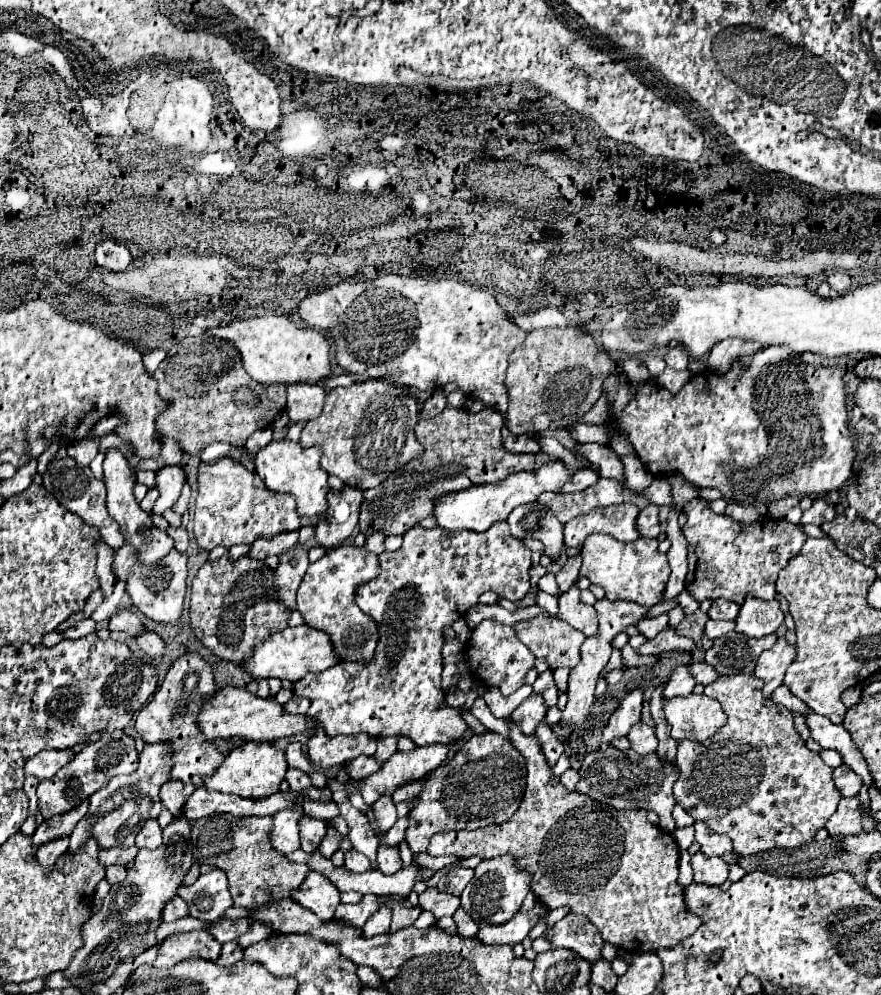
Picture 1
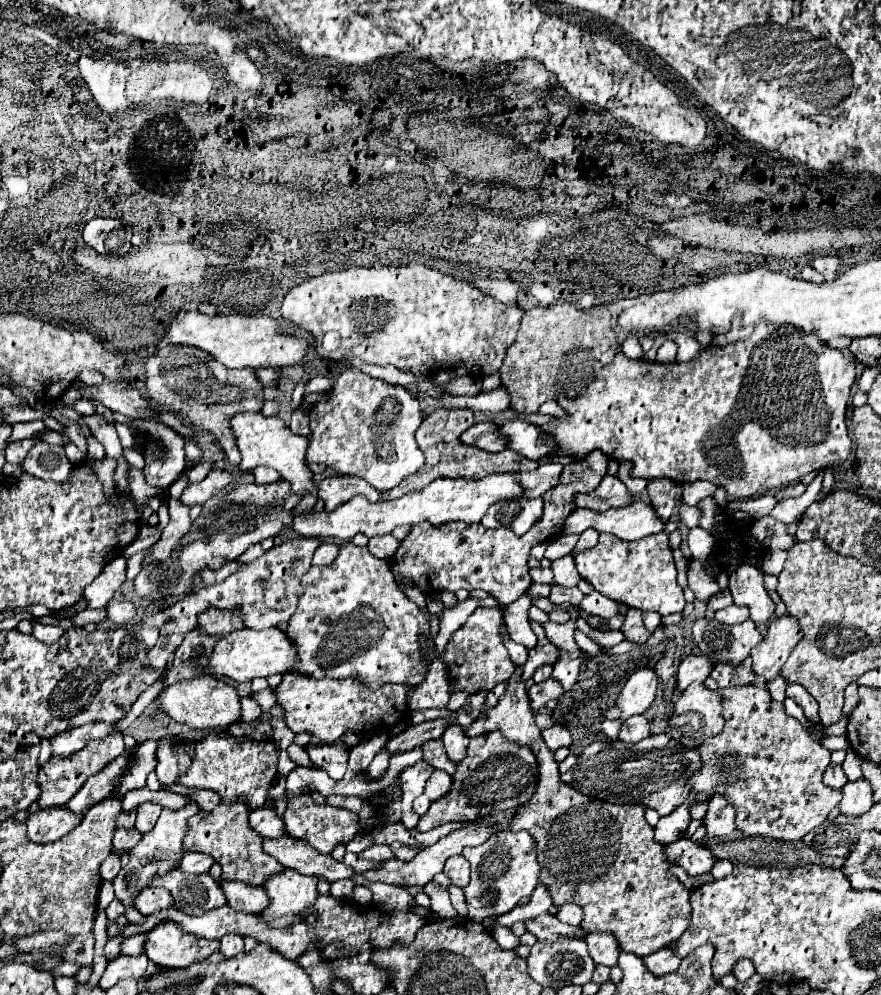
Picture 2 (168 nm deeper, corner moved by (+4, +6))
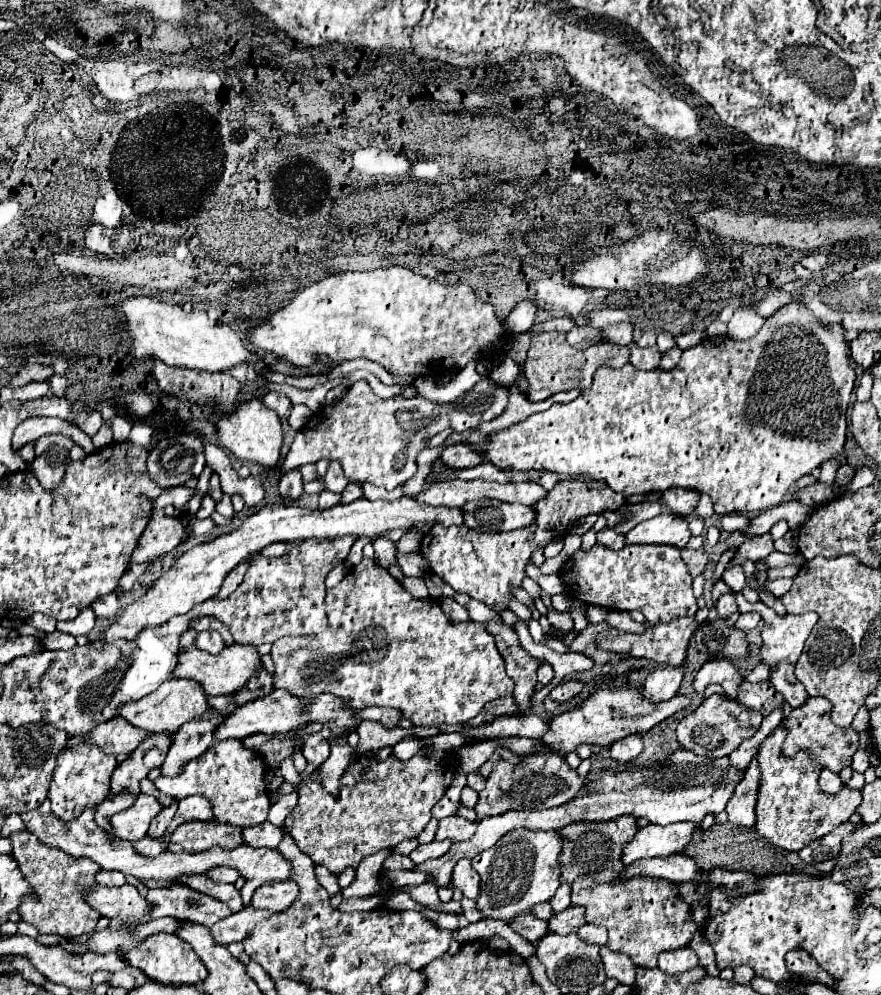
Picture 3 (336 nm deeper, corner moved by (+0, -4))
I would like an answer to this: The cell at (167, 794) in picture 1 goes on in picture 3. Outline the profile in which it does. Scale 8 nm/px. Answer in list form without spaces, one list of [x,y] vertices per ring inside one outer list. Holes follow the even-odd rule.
[[[215,710],[215,714],[211,714],[211,718],[199,718],[199,722],[187,722],[187,726],[183,726],[183,730],[175,732],[171,736],[171,746],[167,752],[167,758],[161,766],[161,774],[163,776],[179,776],[185,766],[199,758],[199,754],[203,754],[203,750],[207,750],[207,746],[213,744],[213,730],[215,726],[223,720],[223,714],[219,710]]]

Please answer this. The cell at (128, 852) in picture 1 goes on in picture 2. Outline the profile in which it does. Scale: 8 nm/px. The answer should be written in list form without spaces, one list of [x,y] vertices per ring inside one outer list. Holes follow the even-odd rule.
[[[119,828],[115,830],[113,836],[113,848],[115,850],[131,850],[133,846],[137,846],[141,840],[141,832],[137,828]]]

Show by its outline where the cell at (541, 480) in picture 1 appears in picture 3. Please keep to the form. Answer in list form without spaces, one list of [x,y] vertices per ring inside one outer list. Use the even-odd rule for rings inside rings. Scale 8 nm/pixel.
[[[359,498],[351,504],[337,504],[327,510],[309,510],[309,508],[297,508],[297,506],[285,506],[285,504],[267,504],[255,514],[247,516],[243,524],[223,536],[217,536],[213,540],[207,540],[203,544],[197,544],[195,548],[187,550],[163,576],[159,576],[153,584],[153,588],[137,602],[129,604],[123,614],[101,634],[103,642],[113,642],[119,638],[131,640],[135,638],[143,628],[147,626],[161,626],[173,616],[185,614],[191,610],[191,606],[213,598],[225,576],[241,562],[251,556],[261,554],[261,550],[273,542],[285,542],[289,548],[303,542],[303,540],[333,540],[343,536],[353,538],[369,538],[377,540],[383,532],[389,530],[409,530],[413,524],[441,524],[445,528],[449,526],[463,526],[465,512],[461,508],[435,508],[429,504],[421,504],[415,498],[399,498],[393,502],[385,500],[365,500]]]

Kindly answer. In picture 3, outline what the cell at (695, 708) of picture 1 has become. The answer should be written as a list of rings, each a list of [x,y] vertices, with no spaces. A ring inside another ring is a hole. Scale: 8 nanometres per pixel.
[[[713,694],[709,698],[705,698],[701,702],[701,706],[697,710],[693,710],[691,714],[687,714],[685,718],[681,718],[679,726],[677,726],[677,740],[681,742],[681,746],[685,750],[691,750],[699,756],[729,756],[735,748],[739,748],[739,744],[745,738],[751,738],[759,724],[761,724],[763,716],[755,710],[749,710],[745,706],[739,706],[735,700]]]

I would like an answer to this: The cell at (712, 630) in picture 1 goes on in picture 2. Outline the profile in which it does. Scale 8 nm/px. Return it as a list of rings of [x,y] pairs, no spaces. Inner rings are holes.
[[[731,604],[731,606],[727,606],[727,608],[723,608],[723,610],[717,610],[715,612],[715,618],[721,622],[721,624],[741,624],[741,622],[745,622],[747,618],[749,618],[749,612],[747,612],[747,608],[743,608],[743,606],[737,606],[737,604]]]

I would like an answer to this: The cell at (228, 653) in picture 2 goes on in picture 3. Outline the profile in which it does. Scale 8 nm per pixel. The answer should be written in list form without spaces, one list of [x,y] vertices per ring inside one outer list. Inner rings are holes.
[[[233,644],[233,646],[227,646],[221,654],[213,656],[213,654],[207,654],[195,646],[189,646],[183,654],[179,654],[179,664],[173,672],[173,676],[177,678],[191,678],[195,682],[199,682],[207,694],[211,696],[217,696],[217,694],[235,694],[237,690],[241,690],[251,676],[259,674],[261,670],[261,656],[257,652],[257,646],[251,646],[251,644],[245,644],[245,646],[239,646],[239,644]]]

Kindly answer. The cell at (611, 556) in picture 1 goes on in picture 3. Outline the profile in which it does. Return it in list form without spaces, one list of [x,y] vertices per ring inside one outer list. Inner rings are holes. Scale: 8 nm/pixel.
[[[595,544],[589,552],[577,550],[563,566],[561,578],[577,600],[607,610],[641,610],[651,624],[671,622],[679,616],[695,616],[697,612],[697,598],[691,590],[693,578],[677,546],[625,546],[615,552]]]

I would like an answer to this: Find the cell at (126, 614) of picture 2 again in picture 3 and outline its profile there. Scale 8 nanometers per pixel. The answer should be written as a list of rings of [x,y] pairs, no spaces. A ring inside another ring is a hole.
[[[107,594],[107,598],[99,598],[99,602],[93,602],[91,606],[99,618],[109,618],[109,620],[115,620],[119,616],[119,608],[121,608],[115,594]]]

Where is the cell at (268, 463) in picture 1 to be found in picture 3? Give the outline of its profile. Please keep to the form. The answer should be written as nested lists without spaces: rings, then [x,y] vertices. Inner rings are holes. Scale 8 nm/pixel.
[[[251,400],[239,404],[235,416],[227,416],[217,424],[219,444],[225,446],[235,458],[255,462],[261,466],[277,466],[281,460],[281,446],[283,446],[283,428],[277,412],[265,408],[261,400]]]

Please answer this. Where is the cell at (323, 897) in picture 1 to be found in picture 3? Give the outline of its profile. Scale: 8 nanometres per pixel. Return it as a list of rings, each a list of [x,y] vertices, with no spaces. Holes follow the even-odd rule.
[[[271,880],[255,890],[251,906],[261,910],[271,910],[271,912],[283,912],[297,900],[297,896],[299,896],[297,882]]]

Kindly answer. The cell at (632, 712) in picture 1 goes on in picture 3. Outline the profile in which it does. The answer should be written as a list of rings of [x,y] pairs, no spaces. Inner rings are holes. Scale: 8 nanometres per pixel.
[[[685,664],[677,666],[677,668],[667,666],[667,668],[655,670],[653,674],[647,676],[647,680],[641,688],[643,698],[649,702],[655,702],[655,704],[671,700],[679,690],[679,684],[683,680],[683,672],[685,672]]]

